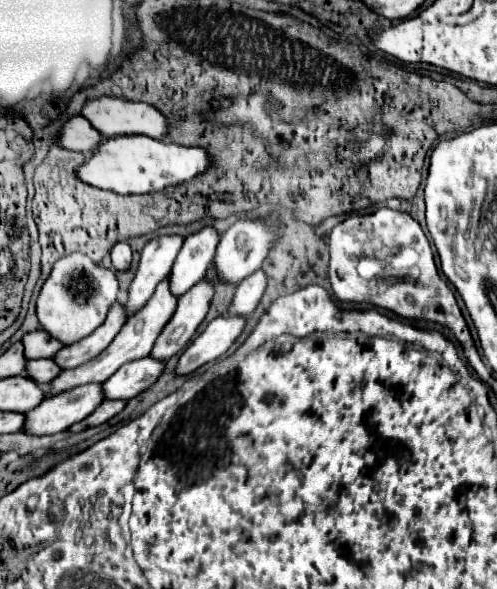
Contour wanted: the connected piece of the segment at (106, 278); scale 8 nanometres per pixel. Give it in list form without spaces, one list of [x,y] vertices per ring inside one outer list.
[[[73,252],[55,262],[49,278],[39,292],[37,316],[43,330],[47,330],[61,344],[71,346],[81,338],[89,336],[105,322],[109,308],[117,302],[117,294],[119,282],[115,270],[99,266],[87,254]]]

